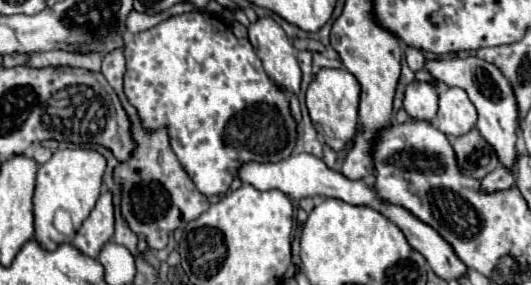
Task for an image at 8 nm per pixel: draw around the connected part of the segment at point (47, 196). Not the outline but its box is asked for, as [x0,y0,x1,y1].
[34,149,106,251]

